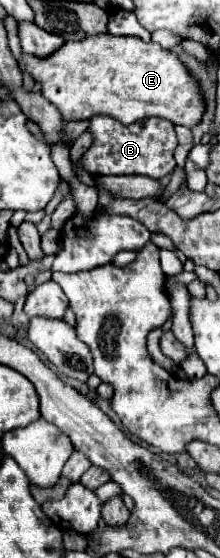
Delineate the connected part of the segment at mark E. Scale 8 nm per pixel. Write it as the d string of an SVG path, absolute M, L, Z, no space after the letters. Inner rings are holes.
M110 34L88 36L80 42L66 42L56 50L56 54L50 54L46 58L34 58L22 52L18 66L22 72L28 72L34 78L44 98L50 100L60 110L66 122L88 120L92 116L104 114L116 118L122 124L132 124L148 116L158 116L170 120L172 124L182 124L186 128L192 128L196 122L200 122L204 112L196 80L190 78L190 74L180 64L180 60L168 50L162 50L158 44L142 42L140 38L134 36L110 36Z

